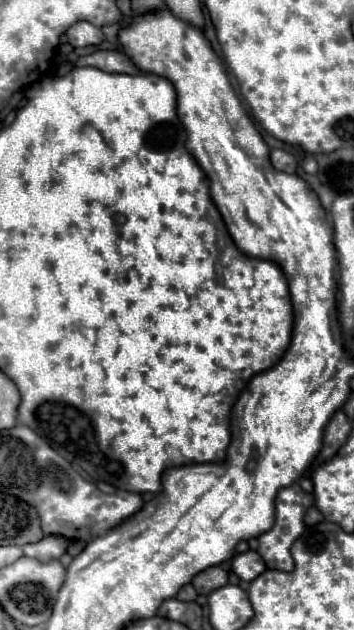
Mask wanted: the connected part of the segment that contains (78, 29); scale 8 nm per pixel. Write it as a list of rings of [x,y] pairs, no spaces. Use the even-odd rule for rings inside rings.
[[[77,22],[67,30],[67,40],[73,48],[83,48],[83,46],[99,46],[105,40],[105,36],[101,28],[89,22]]]

